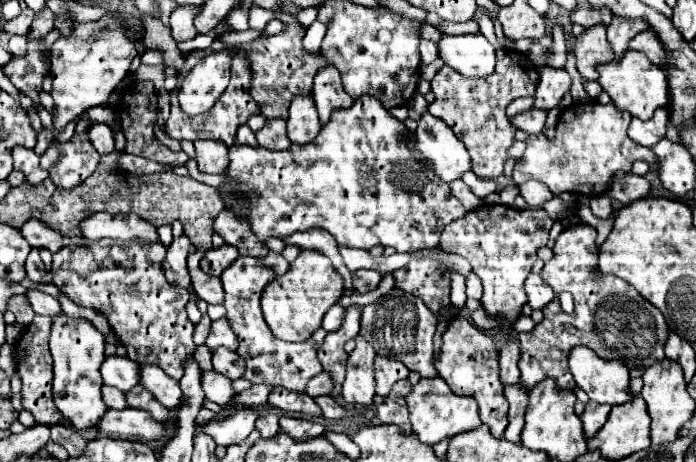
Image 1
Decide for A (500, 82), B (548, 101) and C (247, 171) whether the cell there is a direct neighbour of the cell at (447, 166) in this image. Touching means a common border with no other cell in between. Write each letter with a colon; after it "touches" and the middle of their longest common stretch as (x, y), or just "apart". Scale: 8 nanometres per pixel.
A: touches (454, 135)
B: apart
C: touches (425, 161)

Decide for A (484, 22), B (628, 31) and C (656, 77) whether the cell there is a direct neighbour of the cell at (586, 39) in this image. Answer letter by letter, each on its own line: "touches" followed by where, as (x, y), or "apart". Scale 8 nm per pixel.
A: apart
B: touches (608, 44)
C: touches (600, 64)

